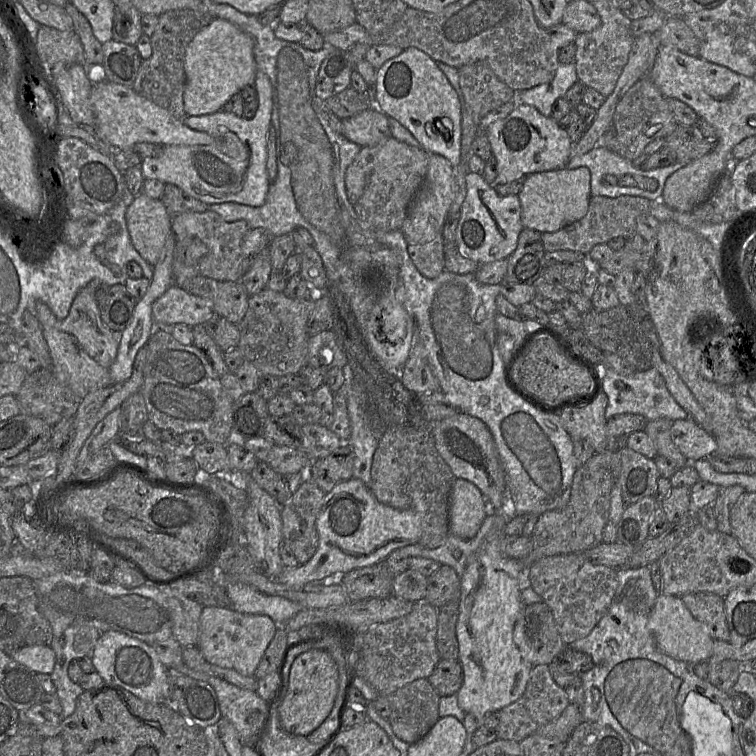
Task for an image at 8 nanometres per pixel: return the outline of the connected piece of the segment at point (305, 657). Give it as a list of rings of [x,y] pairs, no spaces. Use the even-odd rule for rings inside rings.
[[[311,649],[300,654],[291,666],[287,693],[278,708],[282,728],[288,733],[307,737],[330,714],[338,688],[337,664],[328,652]]]

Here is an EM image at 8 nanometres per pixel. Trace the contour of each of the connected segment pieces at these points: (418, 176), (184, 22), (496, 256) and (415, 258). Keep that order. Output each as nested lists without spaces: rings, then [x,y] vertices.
[[[394,137],[372,147],[362,147],[345,174],[345,186],[349,202],[361,221],[363,228],[381,231],[401,230],[408,207],[423,184],[428,171],[429,155],[421,147],[413,147]]]
[[[189,9],[168,11],[159,16],[157,27],[150,37],[152,55],[148,60],[143,60],[134,84],[133,90],[140,96],[154,102],[158,106],[166,109],[171,115],[179,120],[184,120],[187,116],[184,111],[183,94],[185,90],[185,70],[184,57],[188,44],[192,41],[195,35],[204,27],[209,25],[213,20],[213,16],[206,11],[193,11]]]
[[[472,172],[466,176],[466,185],[467,195],[462,205],[456,237],[460,254],[479,265],[507,259],[516,250],[524,229],[519,196],[501,196],[495,185],[488,184],[483,176]]]
[[[442,233],[426,244],[408,245],[408,253],[417,270],[428,279],[436,278],[445,271]]]

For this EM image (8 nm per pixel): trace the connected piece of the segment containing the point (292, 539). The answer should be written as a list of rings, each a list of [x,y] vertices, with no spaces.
[[[306,478],[289,501],[281,505],[283,543],[300,565],[307,563],[318,548],[316,519],[325,494]]]

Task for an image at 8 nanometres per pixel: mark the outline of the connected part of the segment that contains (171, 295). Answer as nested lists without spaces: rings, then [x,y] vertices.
[[[174,283],[152,304],[155,328],[170,328],[175,324],[195,327],[214,314],[210,300],[192,295]]]

